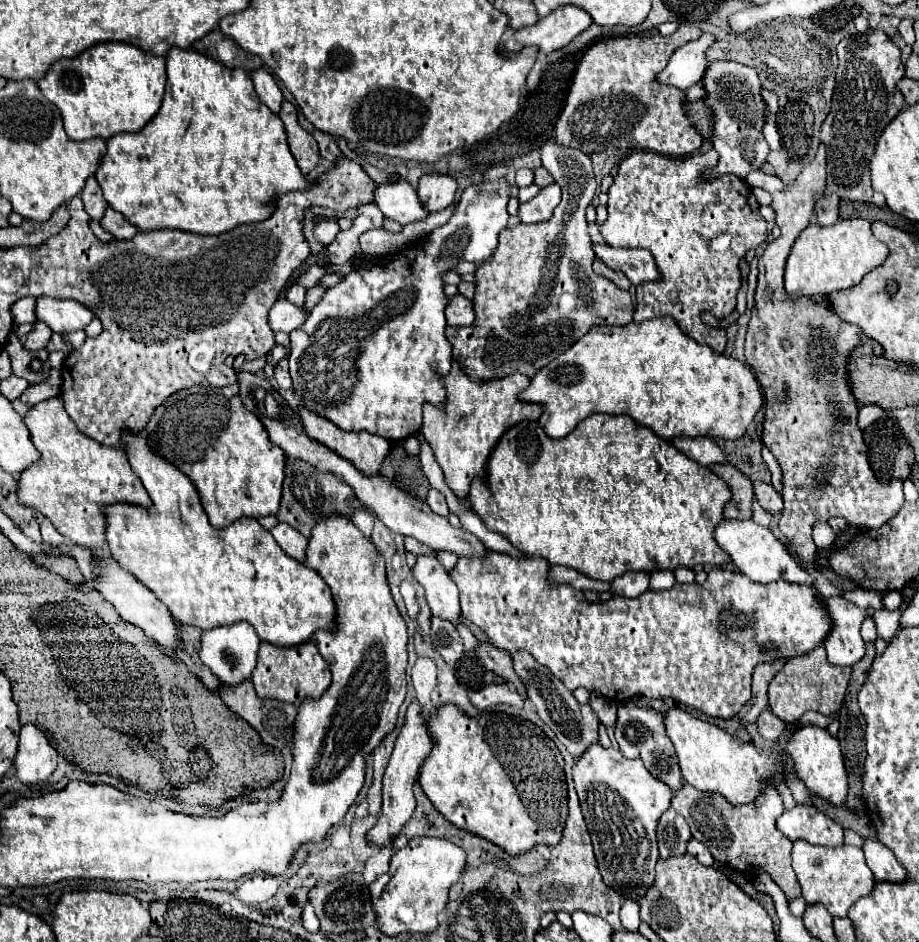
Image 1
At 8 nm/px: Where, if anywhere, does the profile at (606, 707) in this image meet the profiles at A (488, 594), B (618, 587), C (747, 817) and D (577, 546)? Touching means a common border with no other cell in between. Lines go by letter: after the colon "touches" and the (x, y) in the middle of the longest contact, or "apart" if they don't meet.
A: touches (605, 697)
B: apart
C: apart
D: apart

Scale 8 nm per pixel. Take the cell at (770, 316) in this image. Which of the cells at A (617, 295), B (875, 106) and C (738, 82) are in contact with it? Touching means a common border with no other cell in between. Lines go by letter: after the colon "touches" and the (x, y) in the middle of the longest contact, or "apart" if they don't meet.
A: apart
B: touches (826, 167)
C: touches (751, 171)

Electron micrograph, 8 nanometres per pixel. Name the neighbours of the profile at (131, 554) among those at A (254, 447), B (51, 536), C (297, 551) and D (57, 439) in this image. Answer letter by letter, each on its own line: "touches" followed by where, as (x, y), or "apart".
A: touches (187, 477)
B: apart
C: touches (283, 550)
D: touches (126, 502)

